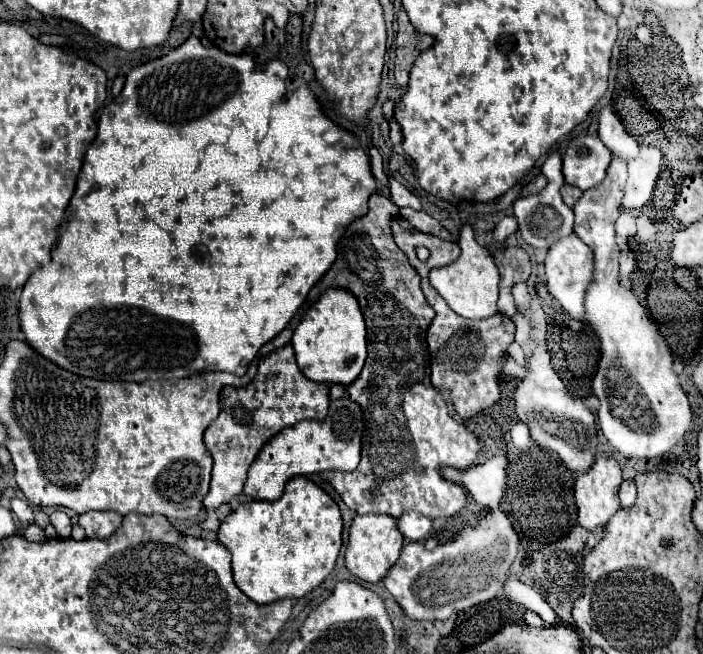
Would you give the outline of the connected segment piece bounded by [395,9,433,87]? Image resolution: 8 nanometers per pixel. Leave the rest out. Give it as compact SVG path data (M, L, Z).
M401 9L399 17L397 17L399 29L397 29L397 57L395 57L395 83L399 87L407 87L409 81L409 69L415 63L415 59L431 49L433 45L433 37L431 35L423 35L419 31L415 31L415 27L411 25L407 13Z

